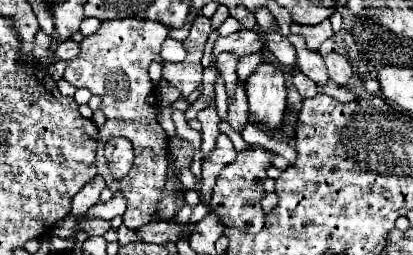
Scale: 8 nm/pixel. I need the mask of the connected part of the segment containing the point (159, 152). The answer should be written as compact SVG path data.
M122 18L102 22L96 34L82 40L80 56L70 60L64 72L64 78L72 86L84 86L94 96L102 98L100 110L106 114L106 124L99 129L97 143L105 144L106 140L114 136L132 140L132 174L124 176L122 180L116 180L112 176L112 180L106 182L112 192L120 192L126 198L128 206L122 220L130 230L138 230L152 220L152 206L156 206L156 194L160 194L160 186L164 186L164 174L168 166L168 134L156 118L158 96L148 76L148 64L154 60L156 52L160 52L160 46L166 40L168 32L168 26L146 18Z

